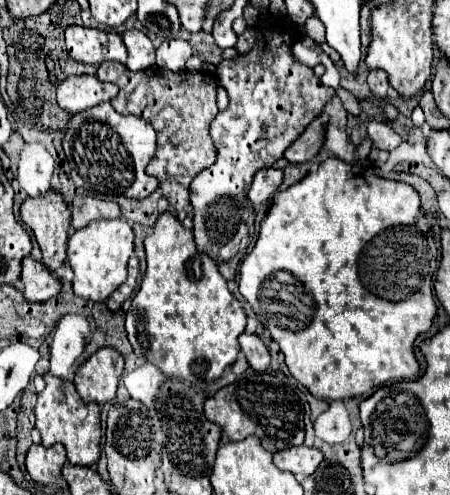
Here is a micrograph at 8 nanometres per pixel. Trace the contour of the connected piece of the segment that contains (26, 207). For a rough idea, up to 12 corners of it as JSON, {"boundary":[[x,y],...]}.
{"boundary":[[58,192],[26,198],[22,222],[42,262],[66,262],[70,210]]}

